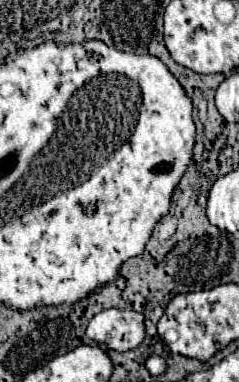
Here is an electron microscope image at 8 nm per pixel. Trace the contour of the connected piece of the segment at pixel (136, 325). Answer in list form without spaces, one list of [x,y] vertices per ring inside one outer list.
[[[108,308],[90,320],[86,334],[112,350],[132,350],[144,338],[144,316],[134,310]]]

